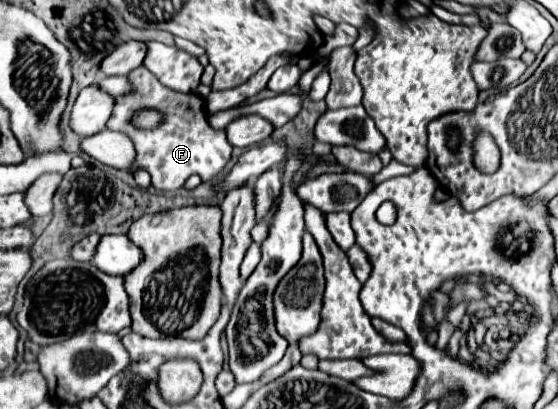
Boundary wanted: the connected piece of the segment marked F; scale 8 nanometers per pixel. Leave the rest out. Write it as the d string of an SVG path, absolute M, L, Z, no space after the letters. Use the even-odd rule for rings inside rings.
M146 68L132 70L128 74L128 82L132 90L114 98L114 110L106 124L108 130L122 132L134 142L136 158L128 172L136 174L138 170L146 170L152 176L152 186L160 192L182 188L192 174L200 174L202 182L212 182L228 164L232 146L226 142L224 130L214 130L208 124L204 100L194 92L184 94L164 88ZM138 106L158 106L166 114L166 122L162 122L158 130L134 130L130 126L130 114L138 110Z

